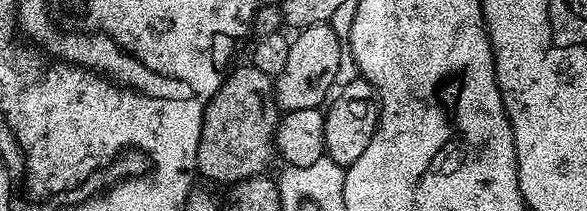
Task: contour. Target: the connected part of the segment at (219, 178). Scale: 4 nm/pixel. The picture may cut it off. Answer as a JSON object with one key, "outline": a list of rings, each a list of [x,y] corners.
{"outline":[[[252,64],[234,65],[226,73],[219,92],[207,104],[203,116],[203,128],[197,149],[197,174],[213,182],[237,182],[244,184],[249,178],[264,175],[269,161],[275,158],[275,139],[279,121],[279,107],[275,93],[275,82],[270,75],[259,72]]]}

